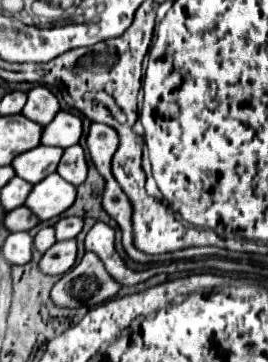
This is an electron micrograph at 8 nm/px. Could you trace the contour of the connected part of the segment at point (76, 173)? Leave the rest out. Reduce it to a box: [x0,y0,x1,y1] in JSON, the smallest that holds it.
[56,146,88,186]

